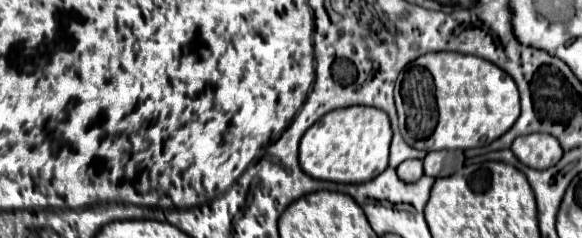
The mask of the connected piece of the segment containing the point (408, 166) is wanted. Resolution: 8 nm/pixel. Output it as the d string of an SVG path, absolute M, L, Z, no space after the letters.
M406 160L402 162L398 168L396 168L398 176L404 180L404 182L416 182L418 178L424 176L424 166L422 166L422 160Z

